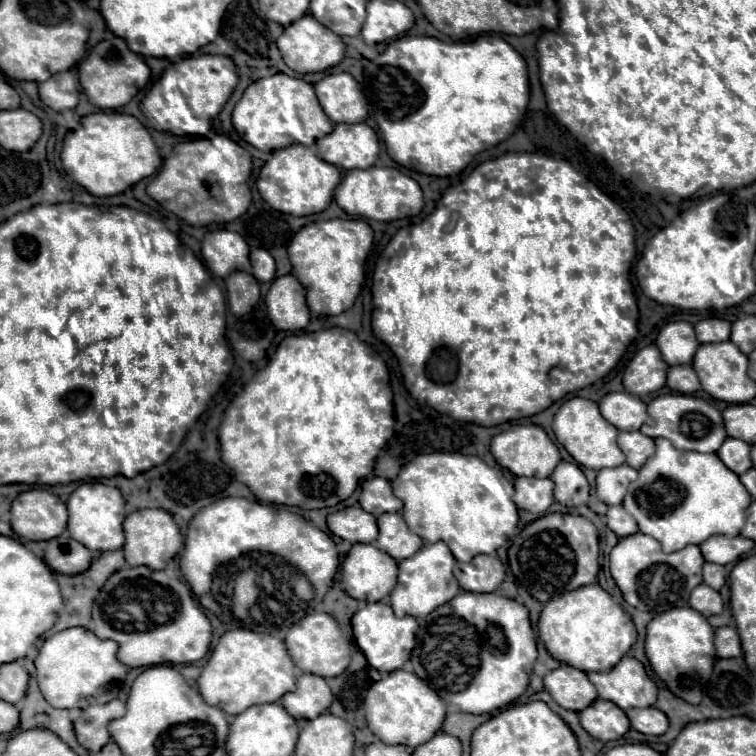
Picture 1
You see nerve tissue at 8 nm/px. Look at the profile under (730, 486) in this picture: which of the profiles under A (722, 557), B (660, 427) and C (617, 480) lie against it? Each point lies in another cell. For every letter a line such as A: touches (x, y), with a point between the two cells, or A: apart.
A: touches (718, 534)
B: touches (683, 450)
C: touches (628, 486)

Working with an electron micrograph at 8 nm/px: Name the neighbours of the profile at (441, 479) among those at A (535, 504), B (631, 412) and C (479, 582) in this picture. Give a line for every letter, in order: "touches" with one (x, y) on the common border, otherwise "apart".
A: touches (512, 498)
B: apart
C: touches (475, 556)

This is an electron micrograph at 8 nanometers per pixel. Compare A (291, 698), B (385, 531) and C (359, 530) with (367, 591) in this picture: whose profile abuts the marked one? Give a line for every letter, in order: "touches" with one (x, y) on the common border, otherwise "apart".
A: apart
B: touches (385, 552)
C: touches (361, 542)

